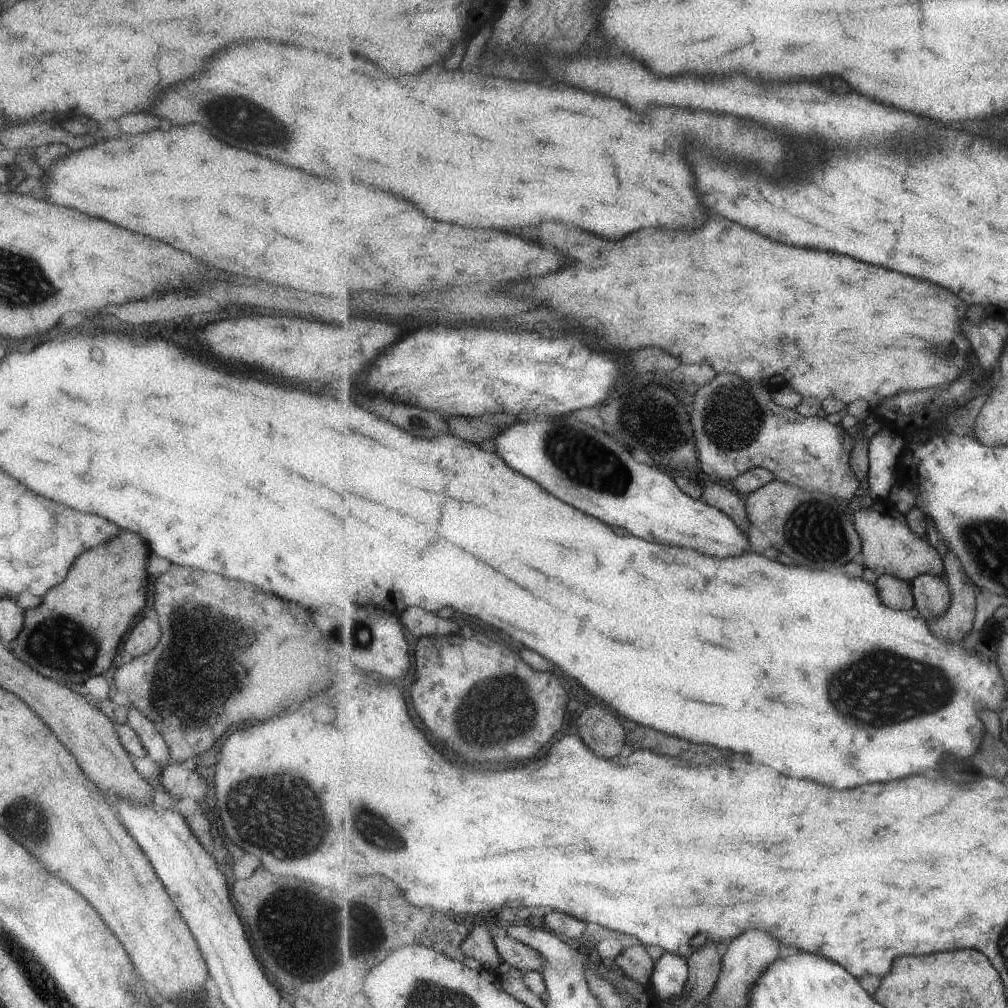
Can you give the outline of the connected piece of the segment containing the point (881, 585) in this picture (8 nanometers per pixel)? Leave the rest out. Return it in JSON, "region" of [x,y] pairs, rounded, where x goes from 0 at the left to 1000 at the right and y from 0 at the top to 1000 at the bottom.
{"region":[[[874,570],[868,576],[876,597],[894,607],[902,607],[909,602],[909,595],[905,586],[905,578],[893,574],[891,571]]]}

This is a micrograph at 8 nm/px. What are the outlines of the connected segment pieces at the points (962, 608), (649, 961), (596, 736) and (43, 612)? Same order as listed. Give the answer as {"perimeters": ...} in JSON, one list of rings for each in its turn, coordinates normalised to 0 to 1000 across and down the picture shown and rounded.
{"perimeters":[[[[940,546],[937,552],[938,573],[944,583],[943,601],[939,609],[932,613],[921,613],[926,629],[941,639],[951,639],[958,634],[962,636],[966,631],[966,621],[969,613],[970,584],[964,572],[955,563],[953,553],[945,546]]],[[[636,936],[628,940],[617,942],[610,950],[610,955],[626,972],[643,978],[645,969],[650,964],[652,952],[656,952],[660,945],[661,943],[656,939],[642,938]]],[[[602,700],[581,702],[571,714],[578,734],[596,750],[612,750],[622,738],[622,723]]],[[[120,526],[116,534],[106,536],[74,554],[64,575],[47,585],[45,593],[35,602],[24,605],[23,621],[19,629],[10,637],[9,645],[37,669],[53,673],[57,677],[76,677],[102,669],[110,661],[110,653],[126,627],[132,612],[144,601],[144,567],[149,546],[141,534],[132,528]]]]}

